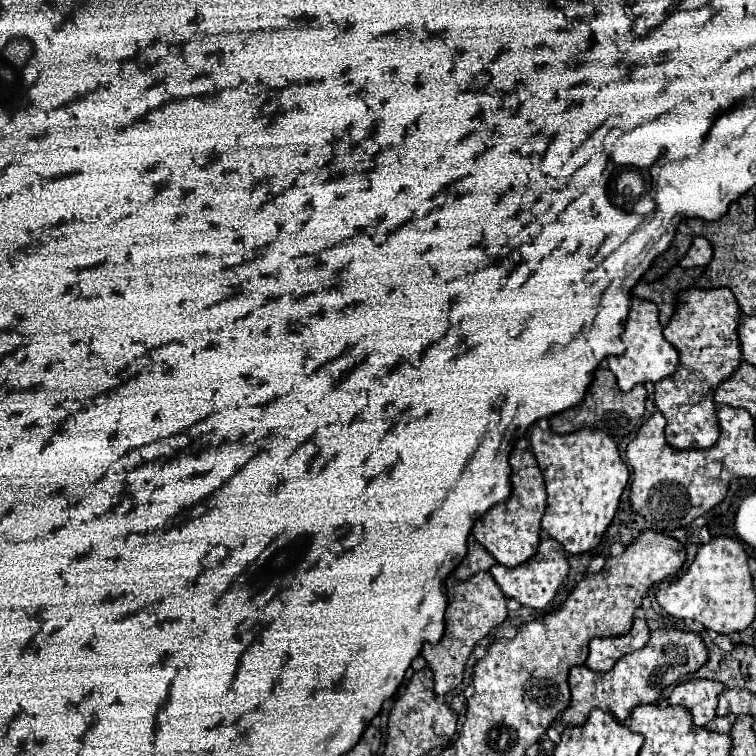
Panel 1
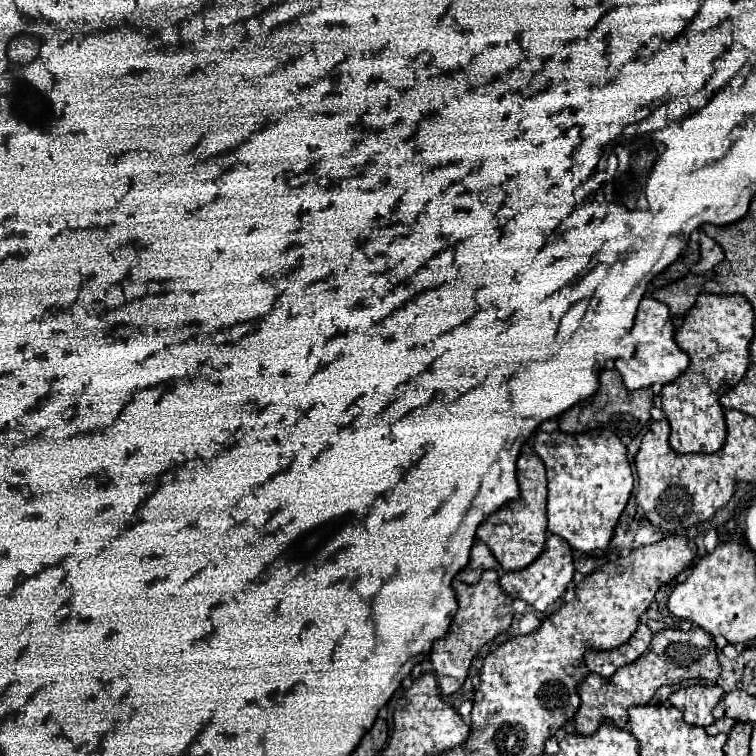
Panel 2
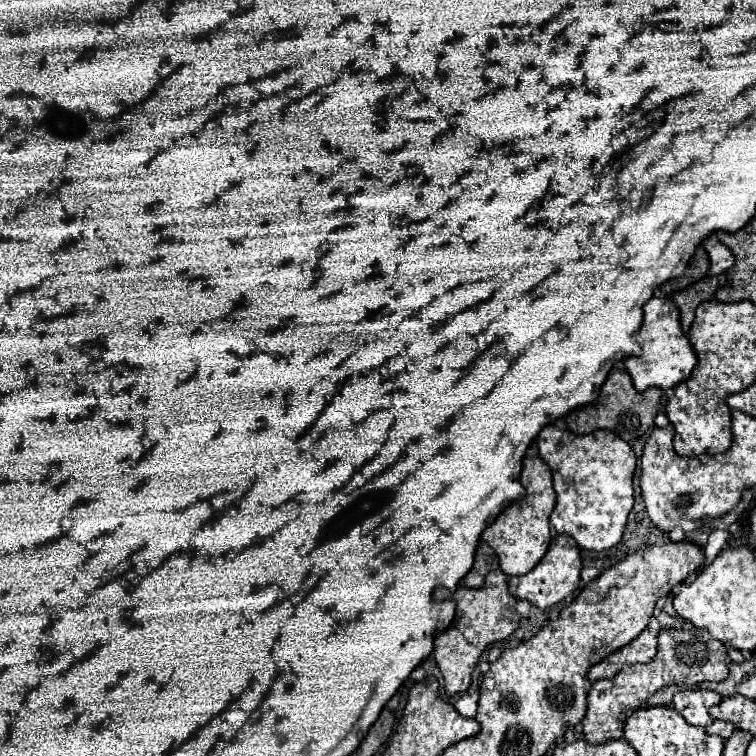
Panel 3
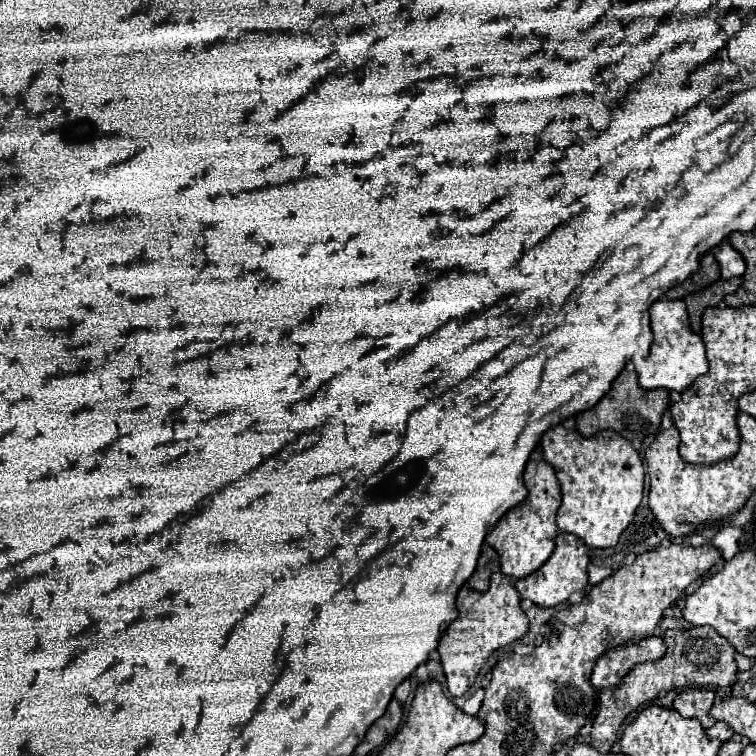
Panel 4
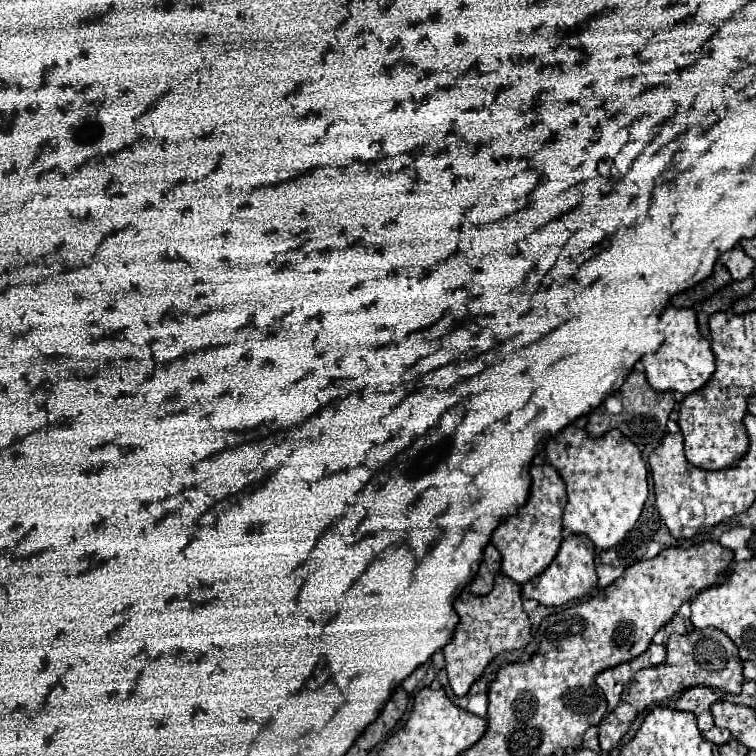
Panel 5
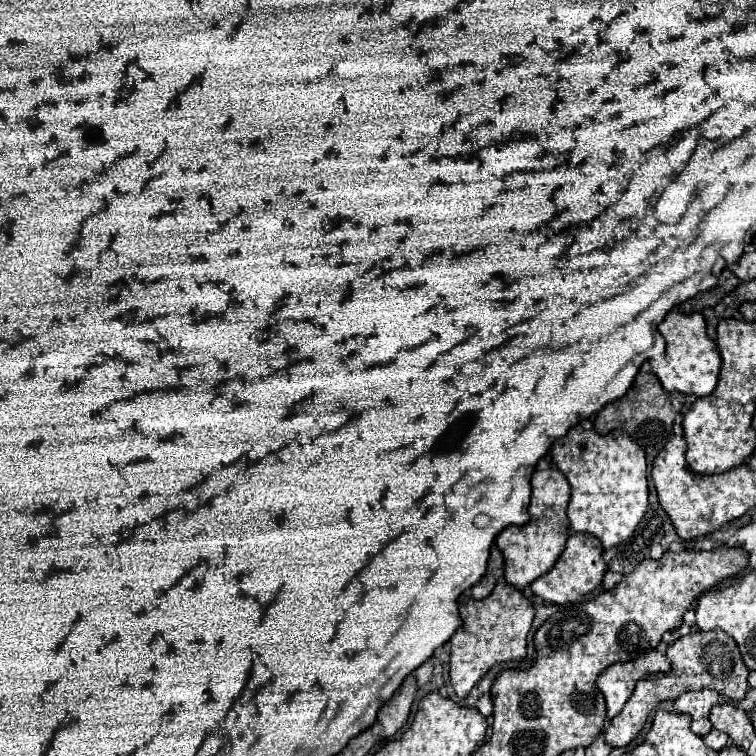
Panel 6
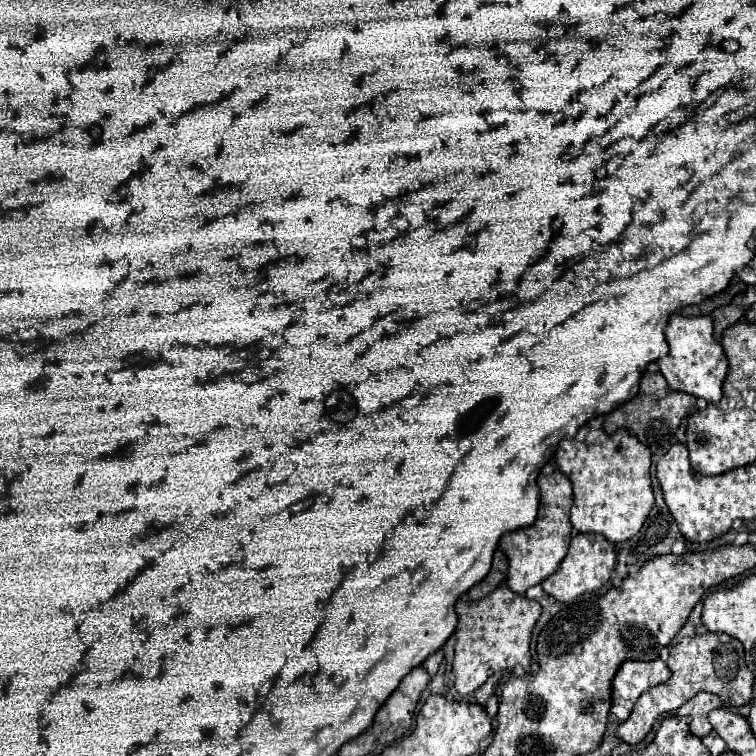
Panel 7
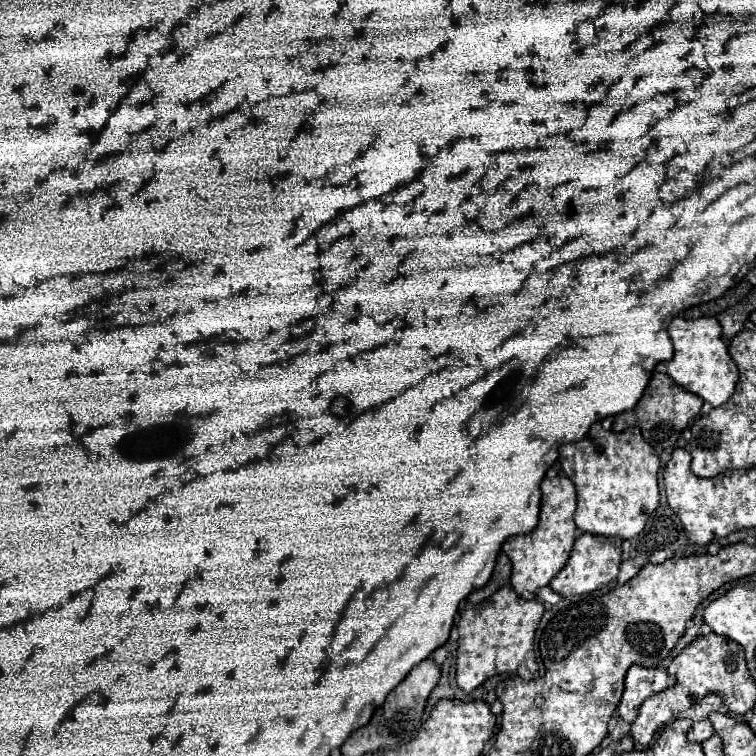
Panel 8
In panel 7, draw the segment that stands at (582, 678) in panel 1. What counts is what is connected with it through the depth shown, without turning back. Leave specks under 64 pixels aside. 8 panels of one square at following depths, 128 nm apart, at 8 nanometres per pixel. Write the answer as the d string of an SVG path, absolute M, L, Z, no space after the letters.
M706 632L700 636L692 636L692 638L682 638L678 644L670 646L670 656L668 656L666 664L672 670L670 680L666 684L652 686L648 692L644 692L638 698L628 720L620 722L616 728L618 740L622 740L626 744L642 742L660 714L680 708L684 702L688 702L700 690L718 694L720 700L728 706L744 706L752 700L754 676L744 662L744 648L742 648L740 640L736 640L728 634Z

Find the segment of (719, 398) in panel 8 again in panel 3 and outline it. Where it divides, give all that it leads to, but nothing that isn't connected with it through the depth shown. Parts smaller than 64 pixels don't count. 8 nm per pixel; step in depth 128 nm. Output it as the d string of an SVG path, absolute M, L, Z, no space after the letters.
M650 298L644 304L644 320L640 328L642 340L642 356L628 356L624 366L632 376L634 388L644 392L646 388L674 388L682 380L686 380L696 366L696 354L690 346L690 340L680 328L680 314L676 304L670 298Z

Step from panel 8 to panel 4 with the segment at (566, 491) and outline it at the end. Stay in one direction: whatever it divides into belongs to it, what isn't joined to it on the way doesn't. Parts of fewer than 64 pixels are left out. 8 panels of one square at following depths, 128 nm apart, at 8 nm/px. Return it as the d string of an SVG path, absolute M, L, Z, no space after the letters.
M530 460L524 470L524 484L528 488L526 500L514 506L512 510L508 510L498 520L494 530L486 536L486 542L500 554L502 572L512 578L526 578L528 574L536 572L554 552L554 538L558 534L558 526L554 518L556 518L556 510L560 508L562 496L554 468L544 460L540 462Z

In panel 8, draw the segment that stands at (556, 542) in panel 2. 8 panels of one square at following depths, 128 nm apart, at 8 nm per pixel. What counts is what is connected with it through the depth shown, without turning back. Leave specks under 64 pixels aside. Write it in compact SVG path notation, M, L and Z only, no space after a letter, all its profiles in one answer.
M598 534L578 536L566 566L552 578L550 588L564 598L570 598L570 596L588 594L588 592L594 592L594 590L606 586L608 582L612 582L618 576L618 566L622 562L620 544L622 544L620 538L604 538Z

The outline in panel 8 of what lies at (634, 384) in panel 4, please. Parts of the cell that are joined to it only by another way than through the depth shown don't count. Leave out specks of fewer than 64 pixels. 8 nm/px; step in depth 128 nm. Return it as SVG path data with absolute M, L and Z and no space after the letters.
M654 372L642 398L634 406L634 414L636 414L636 420L642 430L644 440L654 448L656 454L660 454L662 450L672 448L676 444L676 440L680 438L686 424L692 418L700 416L700 408L702 408L702 400L696 394L682 390L670 376Z

